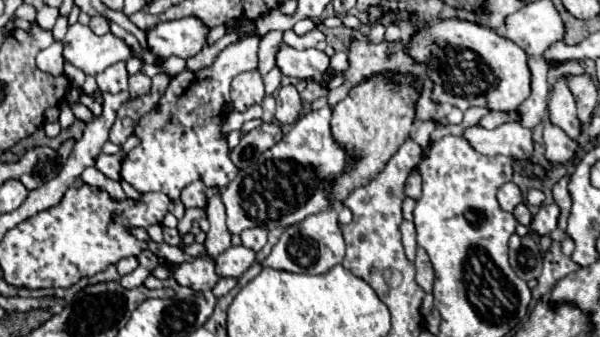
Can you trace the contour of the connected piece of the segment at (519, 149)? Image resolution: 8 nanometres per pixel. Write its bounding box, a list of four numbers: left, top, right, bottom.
[463,122,533,160]

